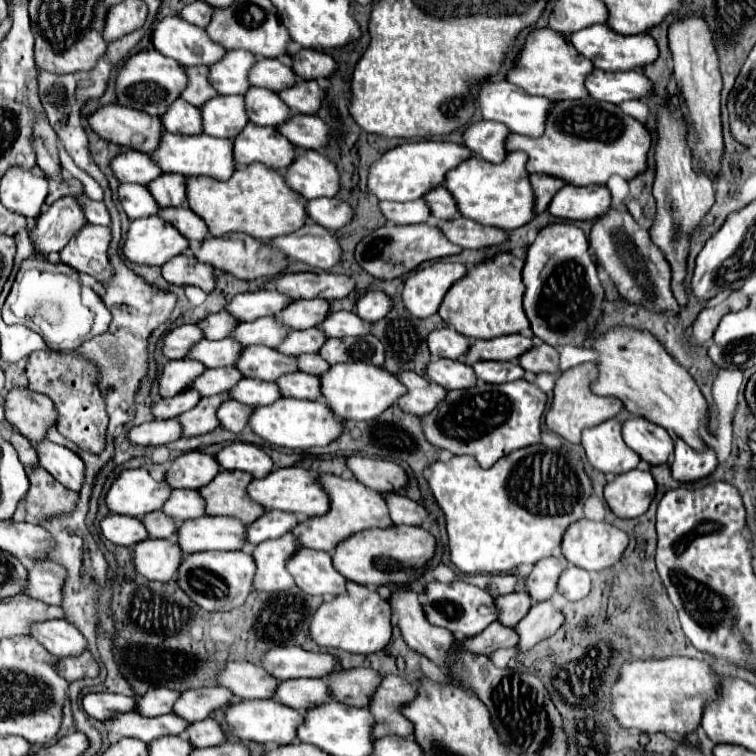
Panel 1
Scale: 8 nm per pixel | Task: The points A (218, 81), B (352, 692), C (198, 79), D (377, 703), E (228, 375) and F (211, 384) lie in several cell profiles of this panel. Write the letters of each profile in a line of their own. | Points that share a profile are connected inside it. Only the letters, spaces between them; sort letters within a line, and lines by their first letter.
A
B
C
D
E F

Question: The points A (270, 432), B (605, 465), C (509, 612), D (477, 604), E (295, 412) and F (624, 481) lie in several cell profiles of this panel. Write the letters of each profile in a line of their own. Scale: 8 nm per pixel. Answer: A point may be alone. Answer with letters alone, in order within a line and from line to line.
A E
B
C
D
F

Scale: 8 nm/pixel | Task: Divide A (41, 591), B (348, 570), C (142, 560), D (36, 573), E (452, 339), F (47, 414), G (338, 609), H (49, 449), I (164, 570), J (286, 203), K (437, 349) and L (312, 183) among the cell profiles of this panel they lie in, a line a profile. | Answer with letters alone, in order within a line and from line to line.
A D
B
C I
E K
F
G
H
J
L

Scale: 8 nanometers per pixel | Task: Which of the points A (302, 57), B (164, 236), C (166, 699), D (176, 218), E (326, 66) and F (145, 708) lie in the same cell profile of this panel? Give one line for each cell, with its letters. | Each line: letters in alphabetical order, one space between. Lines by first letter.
A E
B
C F
D

